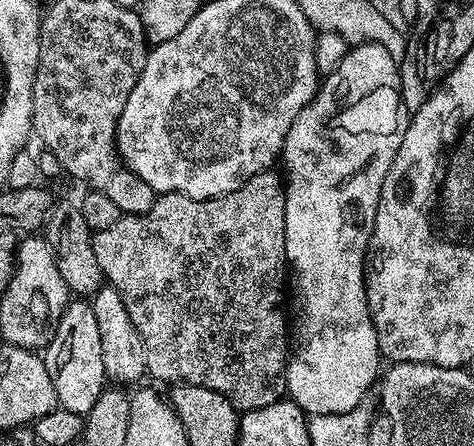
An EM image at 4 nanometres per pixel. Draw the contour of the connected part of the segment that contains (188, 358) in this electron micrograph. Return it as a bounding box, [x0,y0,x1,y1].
[92,170,288,413]

